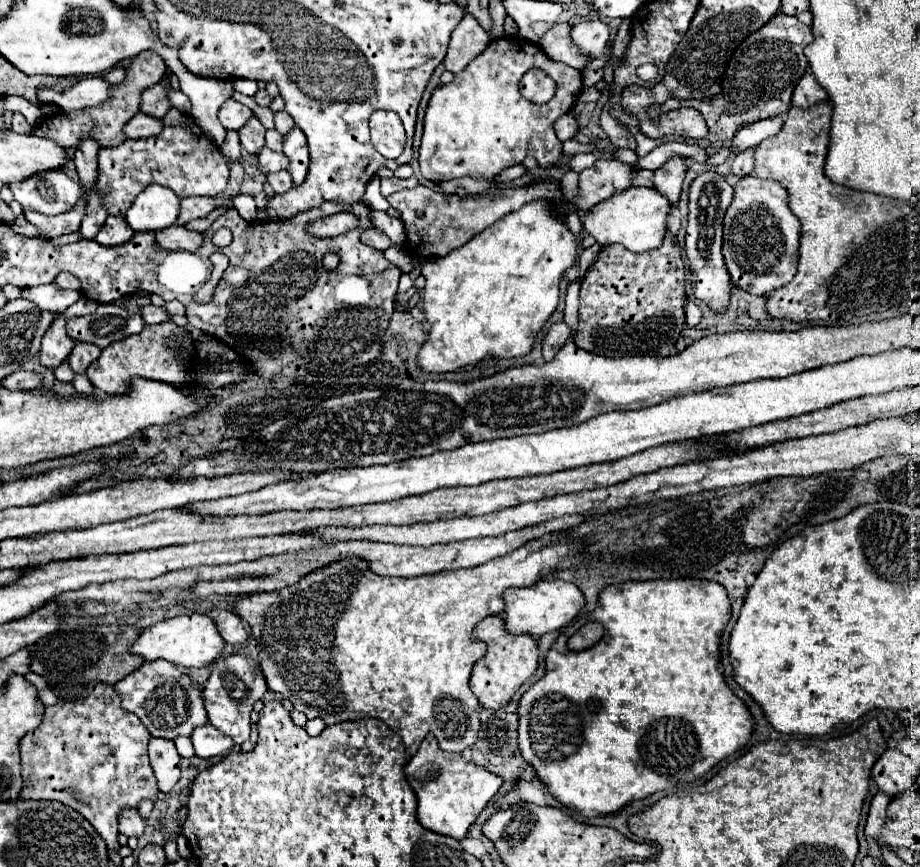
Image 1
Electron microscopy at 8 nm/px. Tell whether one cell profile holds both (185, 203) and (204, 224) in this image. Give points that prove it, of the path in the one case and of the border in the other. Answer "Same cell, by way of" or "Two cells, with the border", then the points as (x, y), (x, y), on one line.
Two cells, with the border (186, 227), (191, 221), (205, 218), (206, 216), (208, 216), (208, 214), (211, 214), (214, 211), (214, 208), (217, 208), (219, 205)

